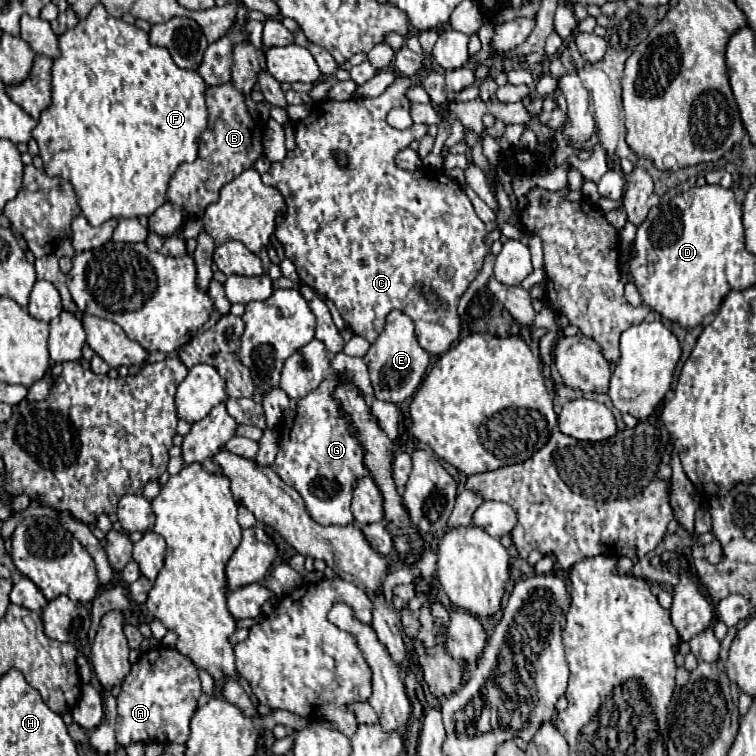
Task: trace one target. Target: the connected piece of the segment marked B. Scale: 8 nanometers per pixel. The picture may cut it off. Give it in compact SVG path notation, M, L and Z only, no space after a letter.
M230 82L206 88L206 106L208 128L198 144L198 158L192 164L178 166L166 194L166 202L180 206L186 216L204 216L206 206L218 200L220 188L264 156L262 126L250 116L242 94Z

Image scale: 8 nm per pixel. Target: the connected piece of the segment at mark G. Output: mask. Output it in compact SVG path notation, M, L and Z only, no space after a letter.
M338 376L326 378L314 392L292 402L290 412L296 412L296 416L292 426L280 436L280 448L272 464L274 472L288 486L300 492L306 500L306 508L310 508L310 516L314 516L314 520L322 526L354 522L350 512L352 492L358 480L370 474L364 464L366 450L360 444L358 432L354 430L342 404L332 396L338 384L342 384Z

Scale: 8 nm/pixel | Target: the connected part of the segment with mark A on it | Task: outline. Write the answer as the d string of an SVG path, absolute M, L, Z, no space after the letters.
M156 648L144 652L132 666L132 672L122 684L116 720L116 740L122 746L132 742L160 742L160 744L186 744L190 736L190 720L196 712L202 694L198 668L174 648Z

